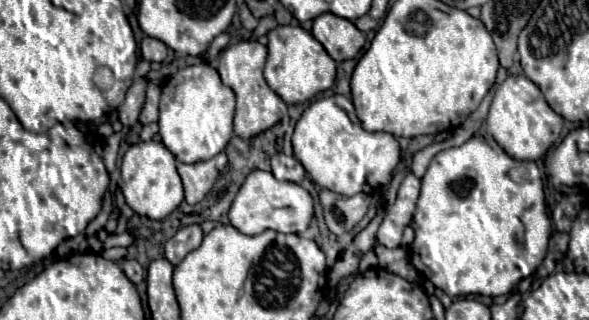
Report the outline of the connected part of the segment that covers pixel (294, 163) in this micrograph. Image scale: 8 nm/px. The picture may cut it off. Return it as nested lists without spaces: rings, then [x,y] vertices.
[[[276,154],[270,159],[271,172],[278,180],[286,180],[286,182],[296,182],[300,184],[306,176],[304,166],[296,160],[294,156],[286,156],[286,154]]]

